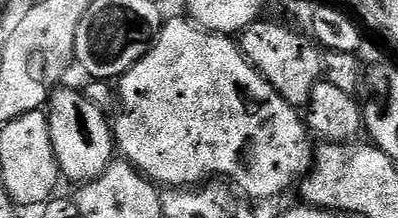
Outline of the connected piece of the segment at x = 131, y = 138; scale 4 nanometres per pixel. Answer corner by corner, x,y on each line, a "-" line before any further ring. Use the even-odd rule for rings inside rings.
185,16
182,17
174,17
171,19
171,21
169,18
169,20
163,24
162,28
159,29
158,36
155,37
154,44
150,46
150,50
147,51
145,55
143,55
143,57
141,57
141,59
136,62
123,77
117,78
116,114
118,113
118,118
113,118
112,121
112,132
114,134
114,144
116,146
117,152
121,154
125,160
129,161
130,164
133,165
143,177
157,183
162,187
198,187
203,183
209,182
211,179
221,179
223,182
229,183
231,186
233,186
233,188
237,190
237,192
241,194
243,198
249,199
251,202
266,201
269,199
269,197
280,196
285,189
290,189
293,187
293,185
295,188
295,186
301,182
304,174
307,172
308,166
312,161
312,144
310,145
310,141
312,142
312,137
308,132
308,126
304,120
303,114
299,112
295,106
288,104
288,102
285,101
283,97
276,92
276,90
274,90
272,85
268,83
268,81
264,79
262,75
260,75
260,71
256,71
256,67
252,67
252,63
249,61
249,59
242,54
239,42
237,40
231,39
229,36
220,33
209,33
207,29
199,29
193,21
187,19

